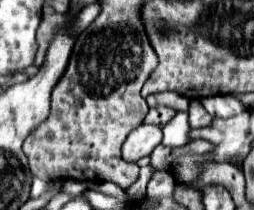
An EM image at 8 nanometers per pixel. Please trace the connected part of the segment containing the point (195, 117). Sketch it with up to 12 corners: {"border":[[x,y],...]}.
{"border":[[190,100],[190,126],[202,128],[212,116],[202,110],[198,100]]}

